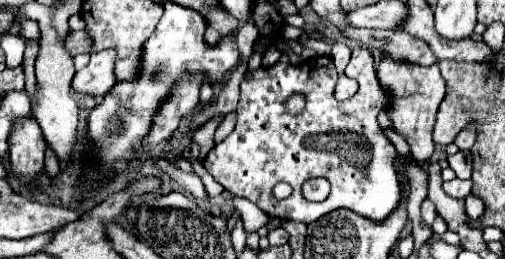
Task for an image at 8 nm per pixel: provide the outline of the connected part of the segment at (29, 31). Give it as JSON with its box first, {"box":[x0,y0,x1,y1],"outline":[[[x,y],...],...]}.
{"box":[21,20,39,40],"outline":[[[21,20],[21,34],[25,38],[39,40],[39,24],[35,20]]]}

